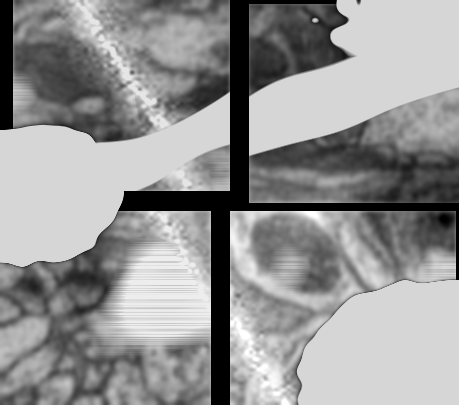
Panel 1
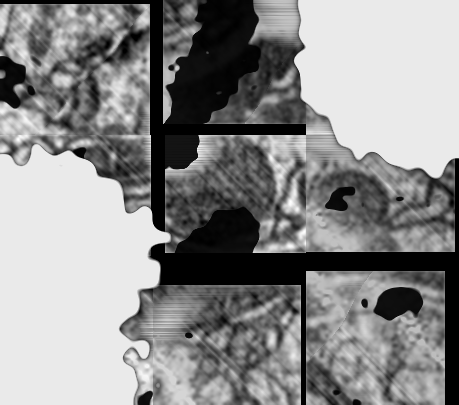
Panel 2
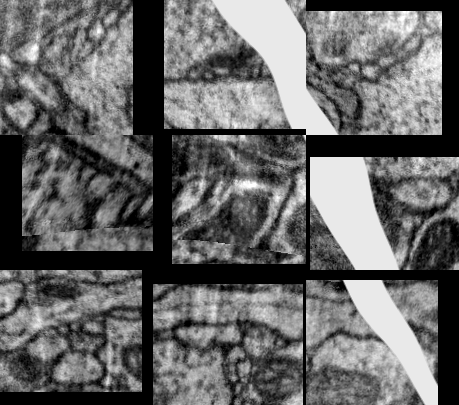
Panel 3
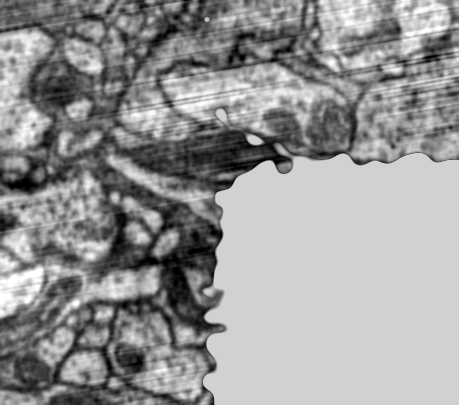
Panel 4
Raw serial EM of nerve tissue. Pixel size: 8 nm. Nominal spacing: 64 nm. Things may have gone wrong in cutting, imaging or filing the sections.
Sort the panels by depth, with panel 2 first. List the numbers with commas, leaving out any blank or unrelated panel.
2, 3, 4, 1

